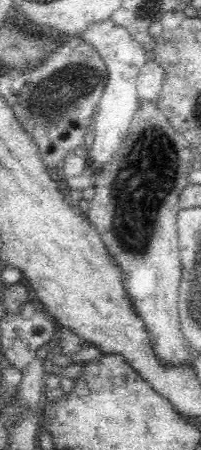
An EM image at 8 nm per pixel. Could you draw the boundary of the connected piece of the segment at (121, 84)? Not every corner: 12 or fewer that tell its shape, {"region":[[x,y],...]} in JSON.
{"region":[[110,18],[82,38],[100,54],[107,84],[87,161],[107,164],[139,110],[146,50]]}

